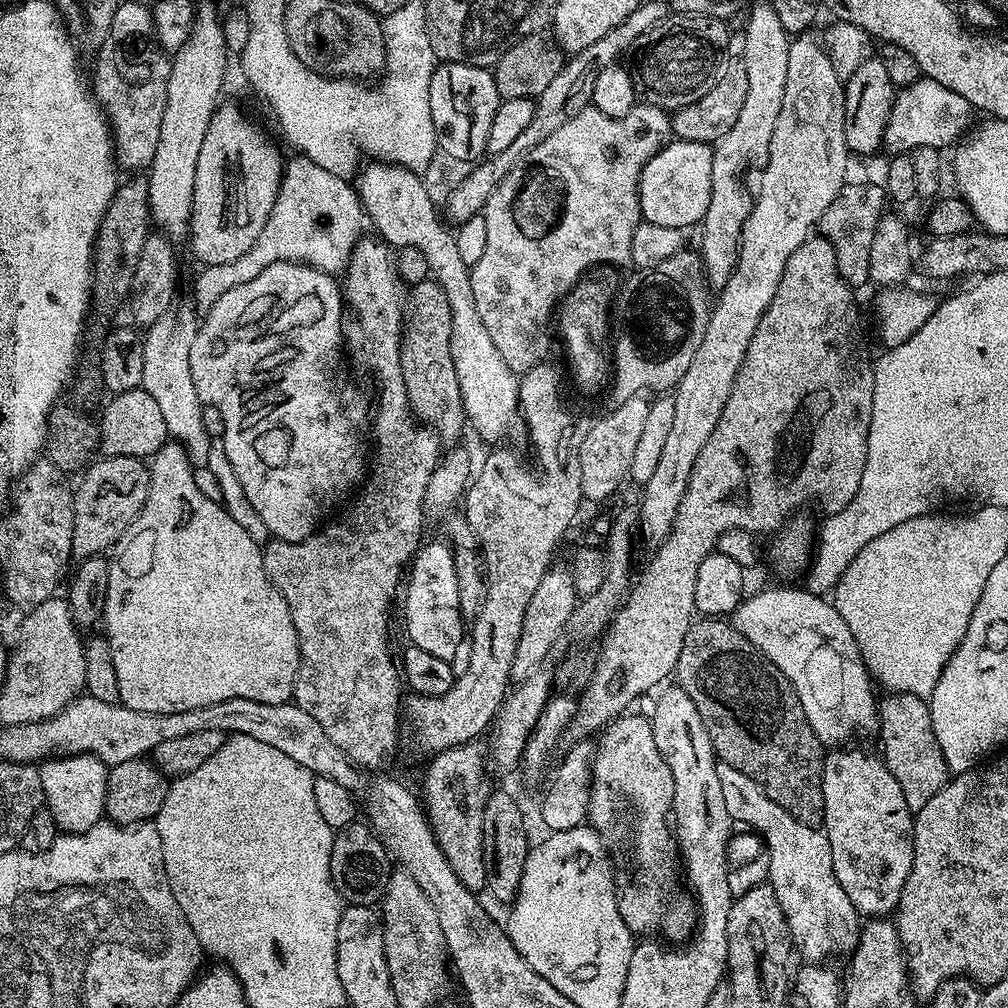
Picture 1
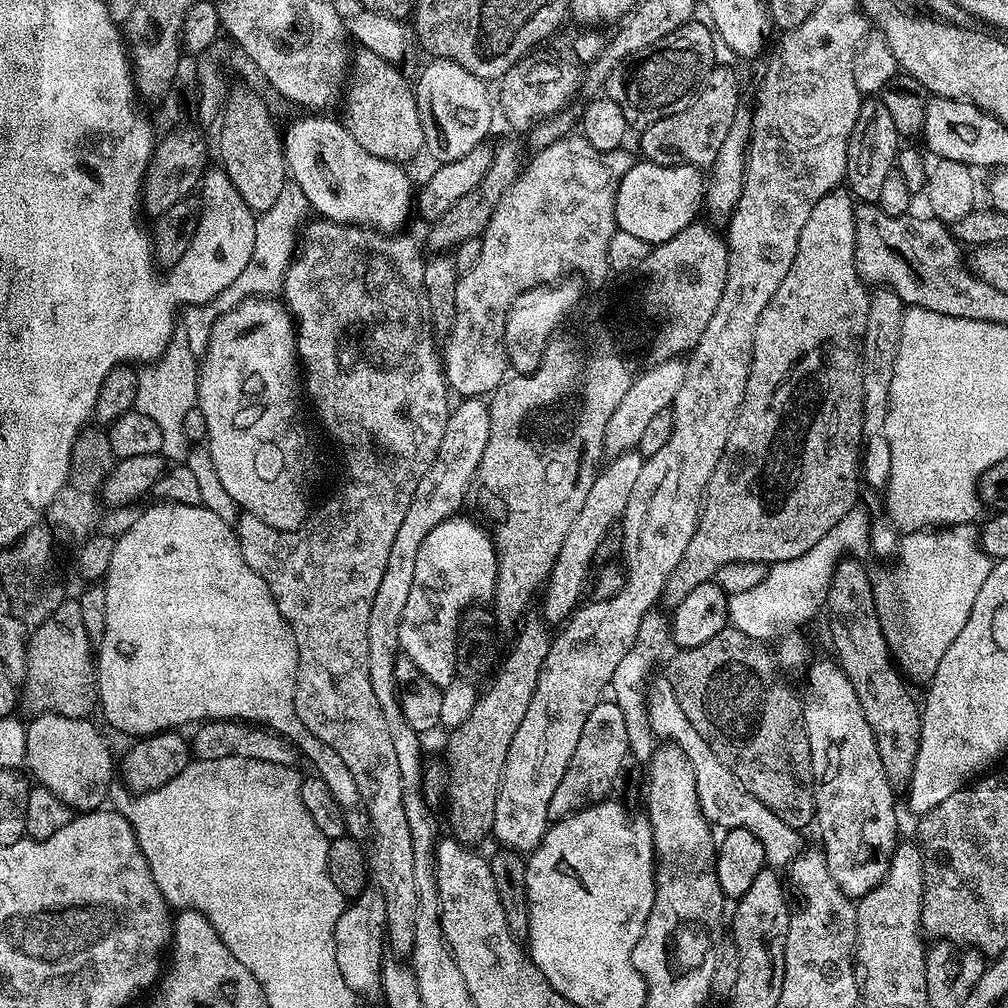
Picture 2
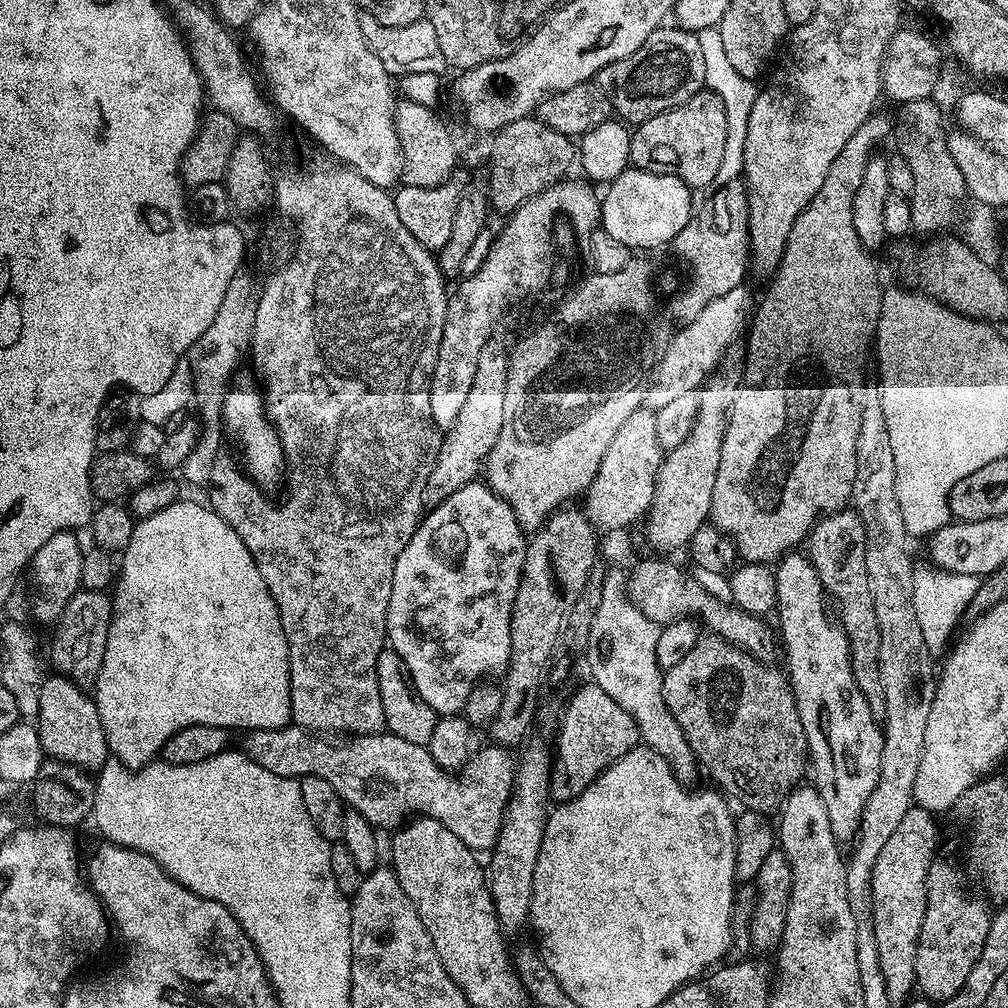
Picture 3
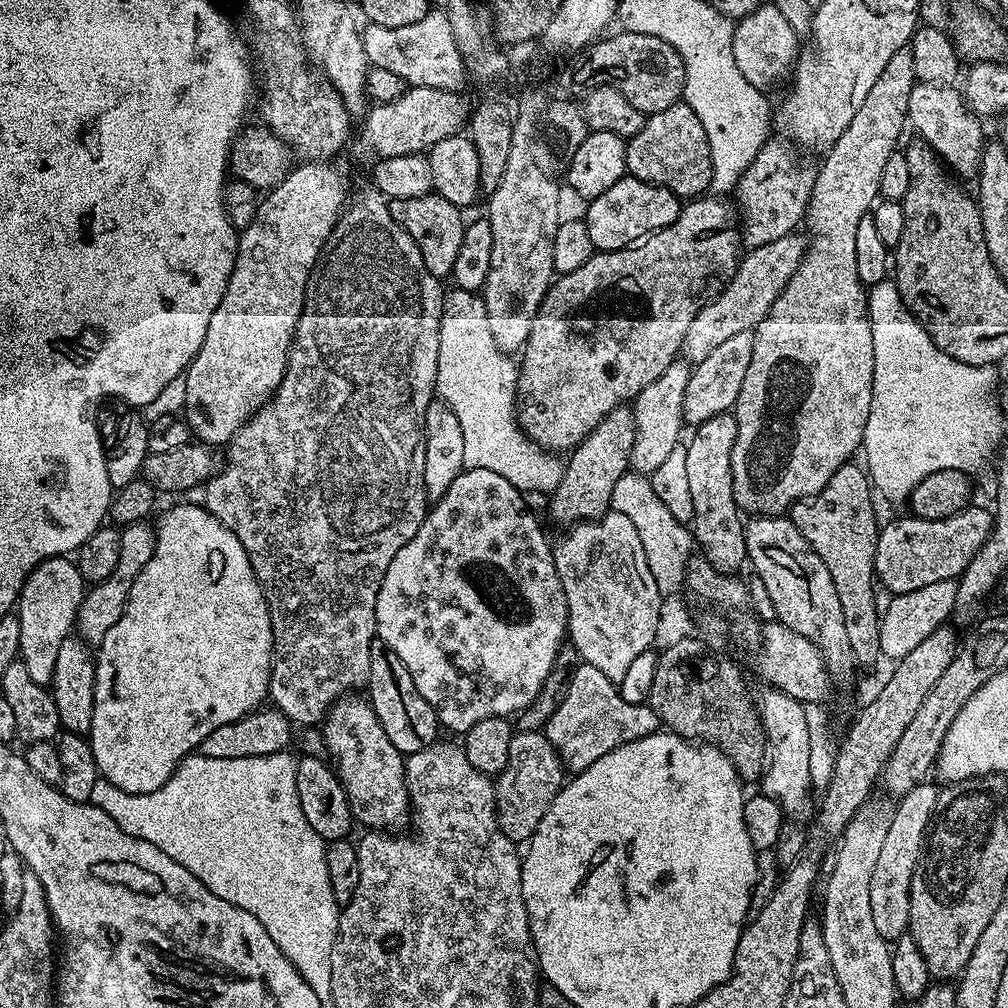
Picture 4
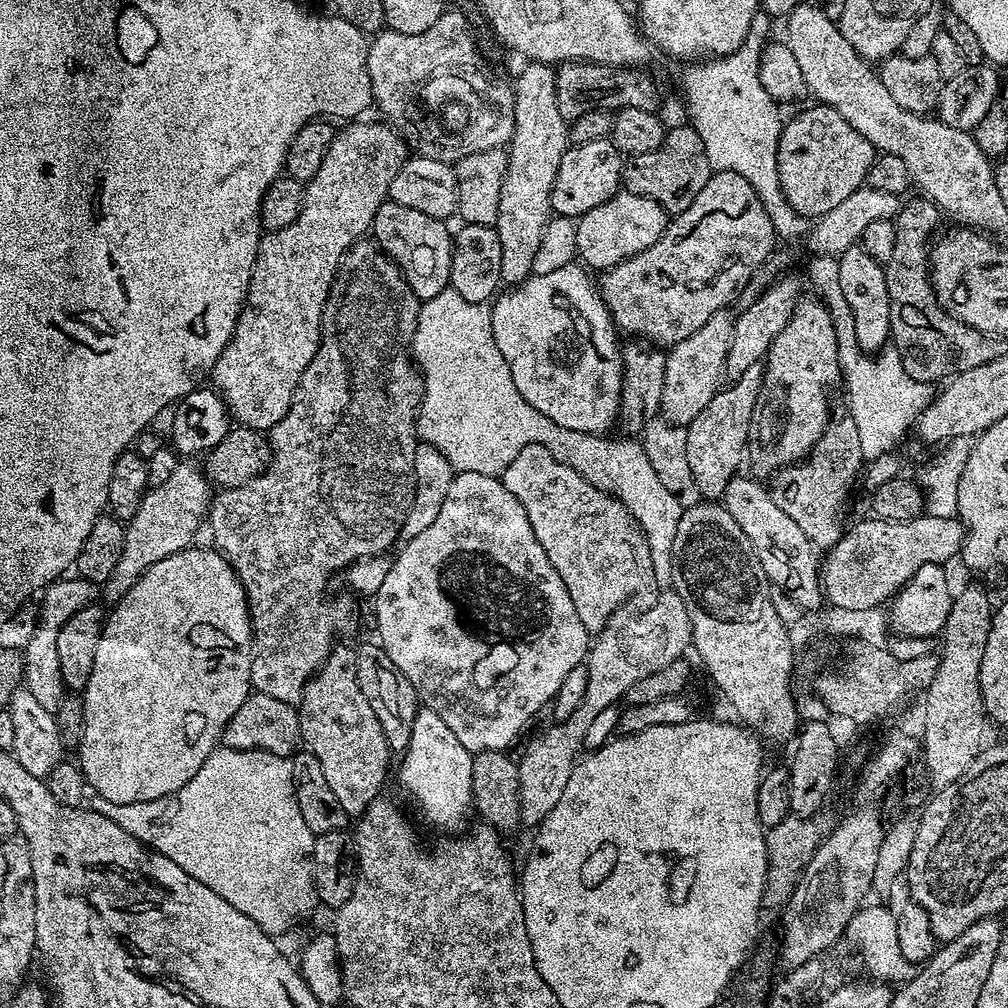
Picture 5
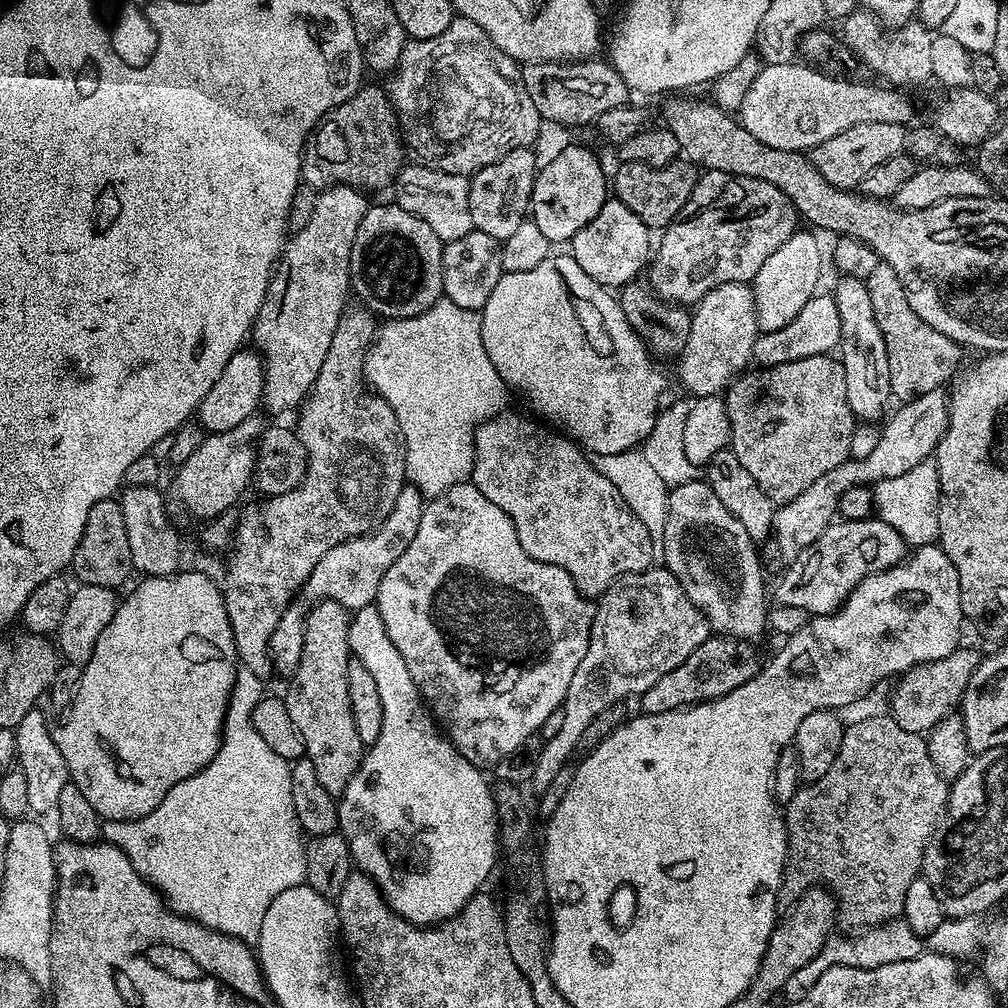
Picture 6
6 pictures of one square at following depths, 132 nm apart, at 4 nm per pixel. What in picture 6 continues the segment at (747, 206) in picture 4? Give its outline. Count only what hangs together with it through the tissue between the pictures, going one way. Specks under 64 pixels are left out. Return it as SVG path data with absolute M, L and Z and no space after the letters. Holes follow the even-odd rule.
M867 122L850 126L850 130L842 130L842 134L834 134L834 138L829 138L811 149L810 159L822 174L822 178L826 178L826 182L830 182L835 188L856 190L859 189L862 178L866 178L866 174L870 174L874 166L886 162L886 158L901 155L909 140L905 125Z

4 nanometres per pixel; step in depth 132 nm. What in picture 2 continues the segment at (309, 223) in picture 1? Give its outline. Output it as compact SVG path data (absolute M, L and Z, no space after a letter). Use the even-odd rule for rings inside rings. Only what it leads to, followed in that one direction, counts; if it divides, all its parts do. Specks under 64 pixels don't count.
M292 182L283 188L281 193L278 194L277 201L269 209L259 213L256 222L256 245L254 246L254 254L250 258L246 270L242 270L242 274L238 274L238 278L234 278L234 282L230 282L230 286L220 292L218 304L221 304L219 306L221 309L227 310L232 307L235 301L253 295L259 289L256 287L267 276L276 276L276 278L283 277L284 273L288 271L288 265L294 259L294 249L298 244L296 219L299 216L306 215L307 212L310 212L310 201L304 195L304 191L295 182Z

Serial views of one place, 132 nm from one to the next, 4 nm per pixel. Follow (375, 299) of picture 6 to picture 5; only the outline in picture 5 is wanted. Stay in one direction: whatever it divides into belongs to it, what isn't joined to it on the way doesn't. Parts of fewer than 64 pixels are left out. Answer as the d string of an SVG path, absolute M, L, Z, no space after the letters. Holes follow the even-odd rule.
M391 202L378 206L378 210L372 219L371 239L378 245L380 251L403 272L404 281L407 282L408 288L421 302L434 298L434 294L438 294L443 288L449 287L453 233L450 228L448 232L448 226L443 220L434 218L430 214L422 214L422 210L414 210L410 206L402 206Z

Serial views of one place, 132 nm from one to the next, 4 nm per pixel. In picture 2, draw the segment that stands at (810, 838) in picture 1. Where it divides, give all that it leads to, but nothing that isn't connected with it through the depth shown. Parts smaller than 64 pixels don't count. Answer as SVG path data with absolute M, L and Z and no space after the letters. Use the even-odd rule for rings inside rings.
M667 679L655 680L651 681L646 693L648 721L652 727L653 737L664 742L674 738L675 743L679 744L680 749L686 754L686 758L690 758L690 766L694 766L700 808L705 816L713 825L719 826L721 824L721 829L724 830L749 828L754 834L758 834L758 838L766 850L766 861L769 865L791 865L802 851L801 833L789 826L779 814L765 806L761 800L754 798L754 794L745 790L743 782L733 774L727 764L722 762L722 758L718 758L718 754L714 754L714 750L706 742L706 738L702 738L698 734L698 730L694 730L690 718L686 718L686 714Z

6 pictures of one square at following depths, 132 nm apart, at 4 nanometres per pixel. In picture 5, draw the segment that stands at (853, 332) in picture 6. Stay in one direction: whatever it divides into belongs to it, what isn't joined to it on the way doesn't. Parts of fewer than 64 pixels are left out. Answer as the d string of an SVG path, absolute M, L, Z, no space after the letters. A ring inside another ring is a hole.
M850 247L838 256L838 286L854 318L854 334L861 353L879 353L890 338L890 298L886 294L884 265L870 258L864 248Z

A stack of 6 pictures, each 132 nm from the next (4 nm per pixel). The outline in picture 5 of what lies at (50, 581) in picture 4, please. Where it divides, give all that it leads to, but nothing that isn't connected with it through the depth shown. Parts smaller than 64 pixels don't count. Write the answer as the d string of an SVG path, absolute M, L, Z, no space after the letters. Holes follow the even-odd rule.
M61 578L43 589L38 603L38 617L34 634L30 636L27 646L22 650L24 657L24 687L30 690L37 703L55 715L63 702L66 689L62 678L62 668L59 665L58 631L78 612L95 599L95 585L83 578L68 580Z

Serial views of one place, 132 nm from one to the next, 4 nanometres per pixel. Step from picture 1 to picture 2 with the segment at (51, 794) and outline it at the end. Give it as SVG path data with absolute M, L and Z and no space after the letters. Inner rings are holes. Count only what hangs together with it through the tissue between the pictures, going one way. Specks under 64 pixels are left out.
M41 712L27 721L26 754L28 767L43 787L50 789L73 810L96 810L108 796L112 771L118 764L112 761L112 748L91 723L91 719L70 718L53 712Z

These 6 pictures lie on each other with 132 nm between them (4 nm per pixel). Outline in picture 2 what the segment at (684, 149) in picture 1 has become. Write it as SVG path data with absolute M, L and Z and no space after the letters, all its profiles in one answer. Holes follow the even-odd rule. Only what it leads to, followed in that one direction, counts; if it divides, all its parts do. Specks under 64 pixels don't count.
M644 158L633 163L631 168L626 170L622 182L618 186L616 195L616 227L626 234L634 234L638 238L647 240L649 245L655 246L674 238L686 226L690 226L697 219L696 216L702 212L704 204L704 190L706 187L706 176L695 163L672 162L676 164L656 164L655 159Z

